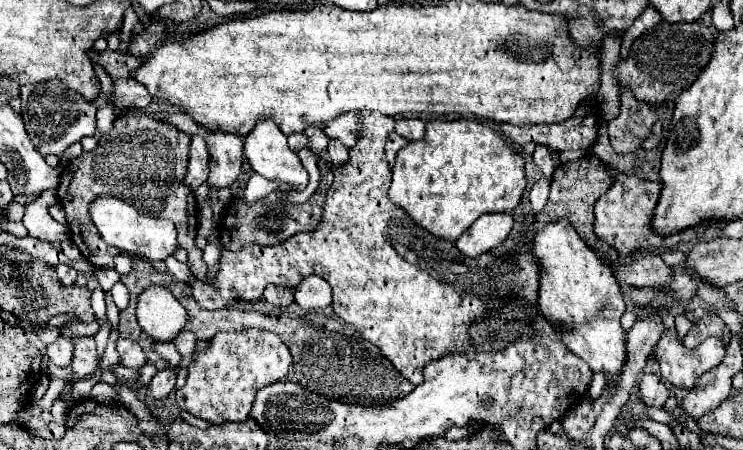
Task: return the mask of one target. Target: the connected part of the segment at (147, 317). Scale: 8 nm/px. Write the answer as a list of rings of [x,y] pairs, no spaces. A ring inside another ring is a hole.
[[[162,285],[146,287],[136,305],[136,319],[140,329],[152,339],[162,343],[174,343],[188,321],[188,311]]]

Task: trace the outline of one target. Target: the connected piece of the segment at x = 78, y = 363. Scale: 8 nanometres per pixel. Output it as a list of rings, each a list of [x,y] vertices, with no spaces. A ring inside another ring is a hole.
[[[93,336],[74,339],[74,358],[72,369],[76,373],[76,379],[84,379],[92,375],[98,367],[96,361],[96,343]]]

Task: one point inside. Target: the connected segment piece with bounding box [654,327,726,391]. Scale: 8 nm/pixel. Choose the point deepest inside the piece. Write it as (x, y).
(681, 367)

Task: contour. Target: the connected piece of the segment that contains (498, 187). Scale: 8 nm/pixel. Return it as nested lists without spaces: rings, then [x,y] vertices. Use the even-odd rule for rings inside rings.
[[[434,119],[426,123],[424,139],[410,141],[404,149],[400,149],[392,167],[392,185],[388,197],[394,205],[404,209],[414,219],[414,223],[418,223],[434,237],[440,237],[444,241],[456,241],[480,215],[500,211],[510,213],[518,205],[524,187],[526,179],[522,155],[512,151],[508,143],[486,123],[474,119]]]

